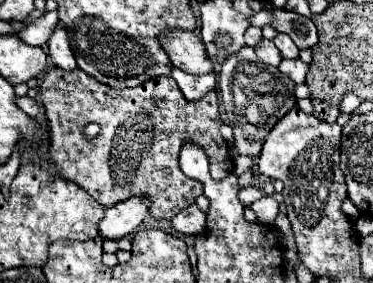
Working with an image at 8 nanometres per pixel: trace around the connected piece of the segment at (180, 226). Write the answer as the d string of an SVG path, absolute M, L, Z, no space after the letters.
M196 204L182 210L170 222L172 222L172 228L184 236L198 236L200 232L202 234L206 232L206 214L200 212L200 208Z

